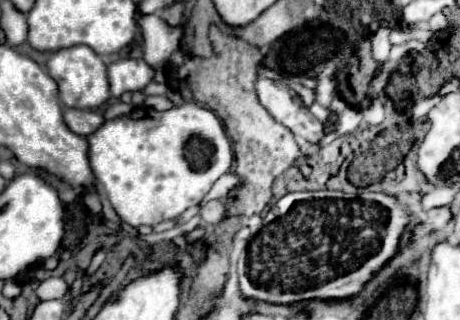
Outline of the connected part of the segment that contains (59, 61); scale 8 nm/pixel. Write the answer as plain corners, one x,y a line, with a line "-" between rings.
75,45
75,47
67,47
67,49
59,49
59,51
51,53
45,67
47,67
49,75
55,79
57,87
59,87
59,101
65,107
95,109
95,107
101,107
111,97
105,63
87,45

